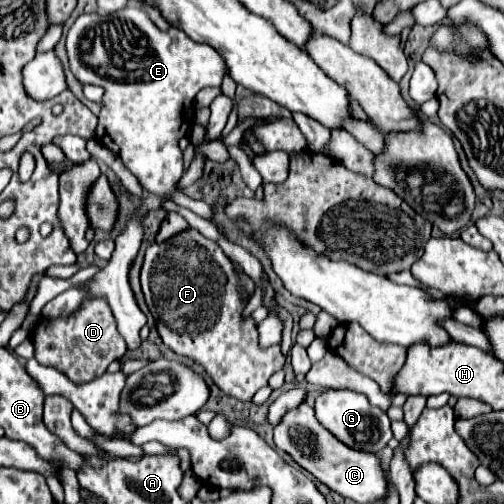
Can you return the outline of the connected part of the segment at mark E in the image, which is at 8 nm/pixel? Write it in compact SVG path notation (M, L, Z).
M125 7L107 17L97 13L79 15L67 33L67 57L71 73L81 83L95 83L105 89L95 139L123 159L125 167L137 177L145 191L169 195L169 191L173 191L173 183L177 183L183 175L179 139L191 129L193 99L203 87L219 87L223 73L227 71L221 55L217 55L217 51L209 45L191 41L181 29L171 27L167 33L159 31L141 7Z

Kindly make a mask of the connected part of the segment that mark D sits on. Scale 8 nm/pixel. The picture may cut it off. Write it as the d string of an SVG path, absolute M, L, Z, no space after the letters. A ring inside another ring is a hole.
M85 299L85 303L67 317L41 317L31 331L35 345L35 359L41 365L55 367L73 383L87 383L97 375L103 375L111 361L121 359L127 351L125 339L117 331L115 317L105 299Z

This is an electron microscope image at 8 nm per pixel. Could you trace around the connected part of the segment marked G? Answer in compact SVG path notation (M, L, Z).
M349 389L323 391L315 399L315 417L331 435L335 435L341 443L345 443L347 447L357 449L357 451L379 453L389 443L389 439L393 437L391 421L387 417L387 413L381 411L379 407L373 407L365 399L365 395L349 391Z

